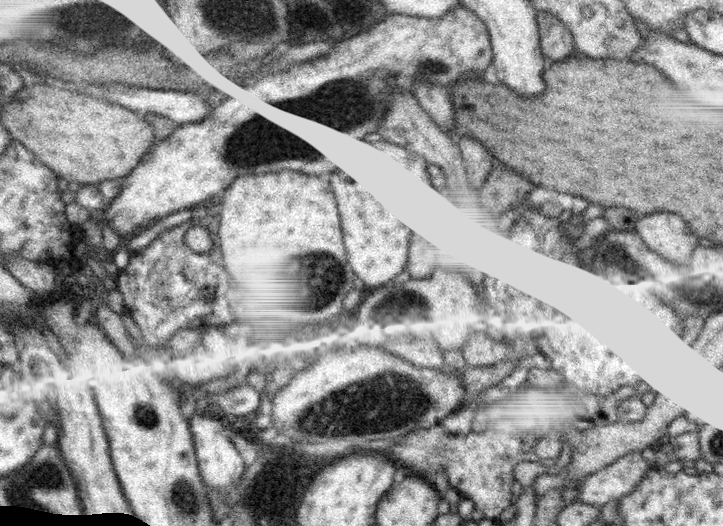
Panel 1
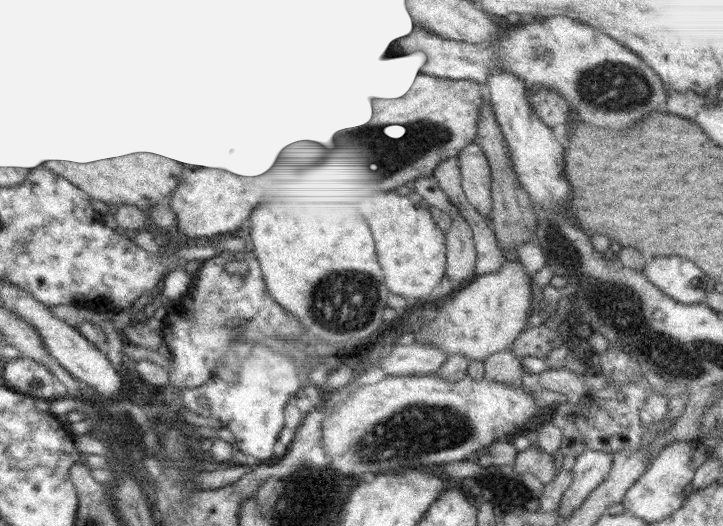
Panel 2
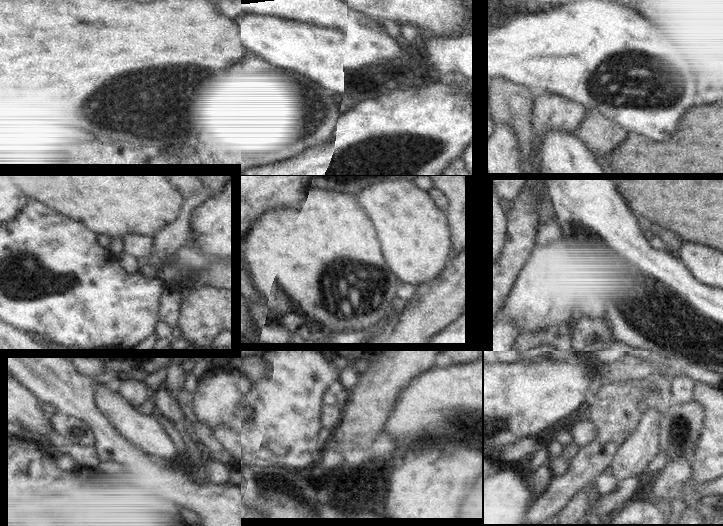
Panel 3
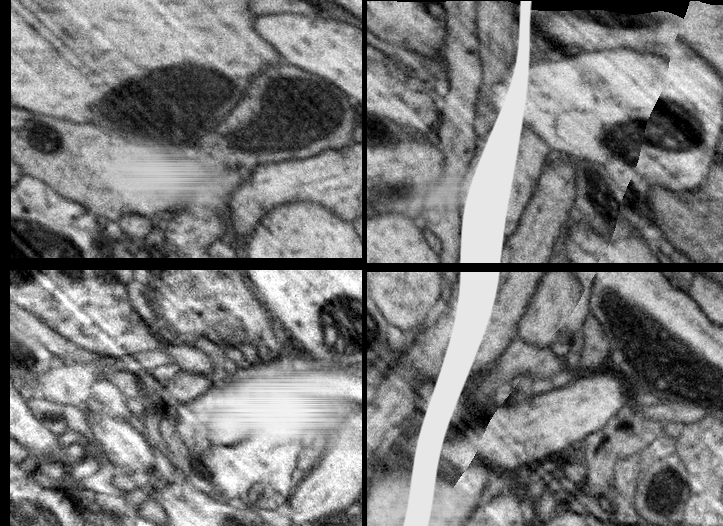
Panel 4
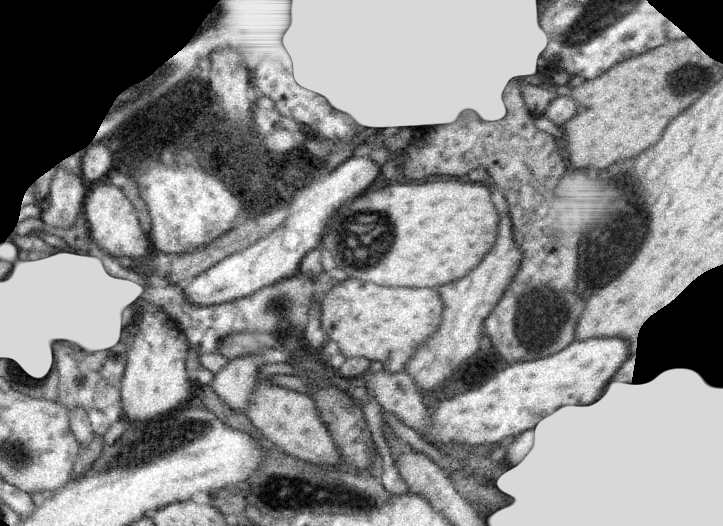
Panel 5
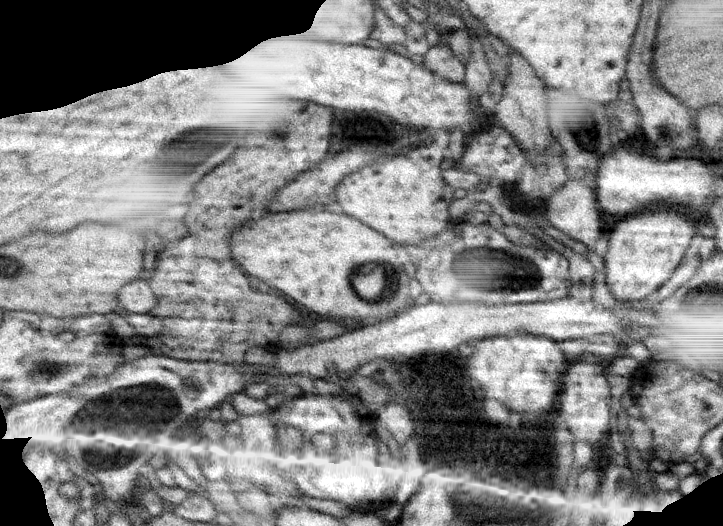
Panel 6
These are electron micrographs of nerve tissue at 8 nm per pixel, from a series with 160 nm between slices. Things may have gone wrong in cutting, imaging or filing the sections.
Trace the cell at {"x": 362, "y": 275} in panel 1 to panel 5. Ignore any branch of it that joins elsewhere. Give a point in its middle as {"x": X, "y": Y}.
{"x": 365, "y": 319}

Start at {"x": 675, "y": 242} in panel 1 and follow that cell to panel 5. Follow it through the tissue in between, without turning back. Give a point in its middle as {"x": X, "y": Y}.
{"x": 188, "y": 518}

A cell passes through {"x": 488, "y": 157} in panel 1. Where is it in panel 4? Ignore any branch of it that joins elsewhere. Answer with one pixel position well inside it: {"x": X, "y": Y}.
{"x": 526, "y": 157}

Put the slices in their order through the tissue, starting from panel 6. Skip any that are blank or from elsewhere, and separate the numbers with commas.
6, 5, 4, 3, 2, 1

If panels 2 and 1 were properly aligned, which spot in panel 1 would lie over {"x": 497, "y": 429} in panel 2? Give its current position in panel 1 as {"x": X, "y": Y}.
{"x": 472, "y": 402}

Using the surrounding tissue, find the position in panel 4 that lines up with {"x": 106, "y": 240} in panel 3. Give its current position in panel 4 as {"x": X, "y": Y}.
{"x": 109, "y": 226}

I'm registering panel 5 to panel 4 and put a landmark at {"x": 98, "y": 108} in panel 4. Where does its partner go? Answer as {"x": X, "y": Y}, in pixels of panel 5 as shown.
{"x": 667, "y": 145}

